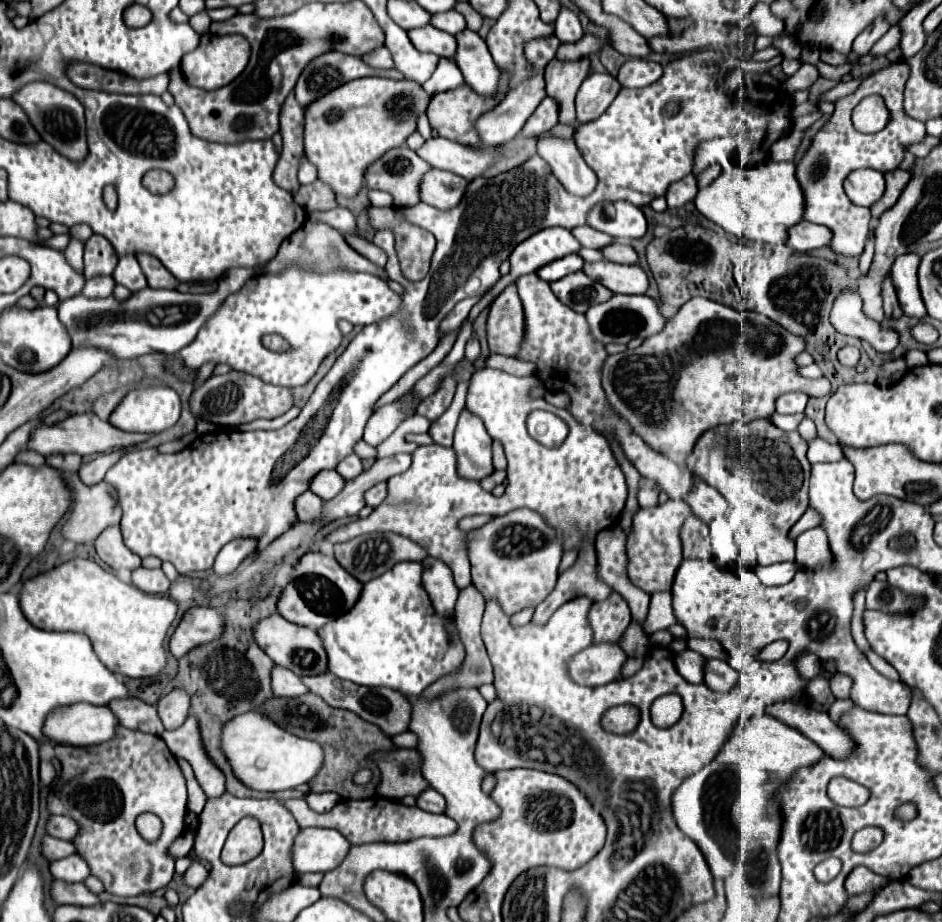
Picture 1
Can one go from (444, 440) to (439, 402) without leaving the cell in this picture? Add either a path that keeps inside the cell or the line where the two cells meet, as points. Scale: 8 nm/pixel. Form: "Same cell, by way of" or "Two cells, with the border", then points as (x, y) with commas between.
Two cells, with the border (432, 423), (437, 418), (440, 418), (451, 405), (458, 383)

